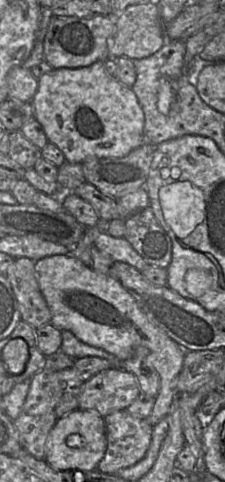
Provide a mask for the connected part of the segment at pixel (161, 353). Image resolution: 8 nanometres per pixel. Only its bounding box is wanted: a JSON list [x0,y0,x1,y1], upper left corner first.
[35,255,184,427]

